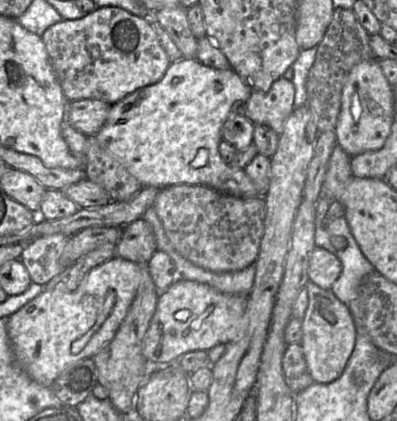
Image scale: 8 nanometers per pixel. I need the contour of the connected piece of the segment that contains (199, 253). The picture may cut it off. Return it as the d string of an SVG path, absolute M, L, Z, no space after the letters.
M177 184L160 188L153 208L174 249L194 265L213 272L231 272L256 262L266 217L263 196L246 199L207 186Z

